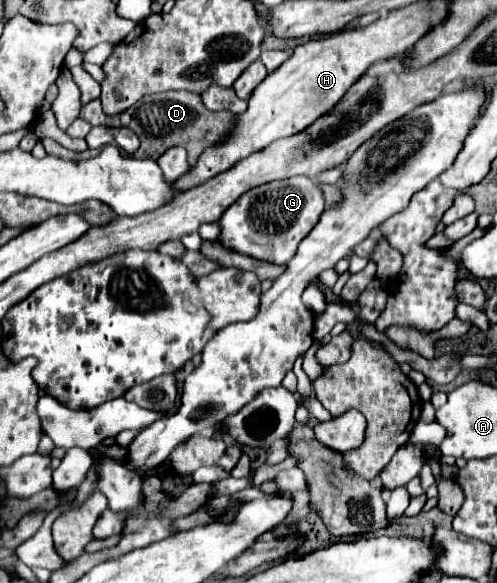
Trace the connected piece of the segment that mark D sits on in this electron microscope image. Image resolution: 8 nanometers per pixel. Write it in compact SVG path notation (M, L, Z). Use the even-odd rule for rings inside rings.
M166 91L156 95L146 95L138 109L134 111L132 119L132 131L140 139L140 149L134 153L134 157L142 159L158 159L166 149L170 147L184 147L188 153L188 163L196 165L196 159L204 149L218 143L224 133L230 131L234 115L226 111L208 111L202 105L200 95L190 91Z

